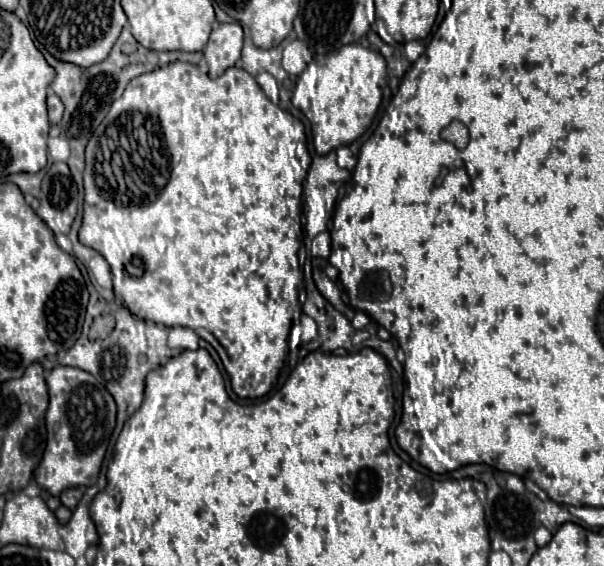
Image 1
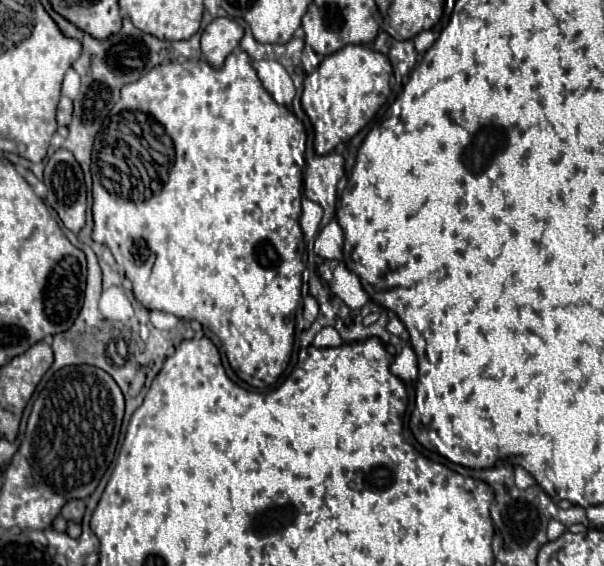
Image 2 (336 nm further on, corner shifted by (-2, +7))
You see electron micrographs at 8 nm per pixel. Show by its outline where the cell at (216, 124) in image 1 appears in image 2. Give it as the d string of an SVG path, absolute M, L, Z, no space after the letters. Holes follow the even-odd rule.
M234 51L226 57L226 63L216 69L204 59L166 63L158 65L134 83L122 87L120 101L112 107L112 119L104 131L102 151L98 161L92 165L92 213L94 229L92 239L106 243L112 251L118 267L132 281L132 291L136 301L148 311L164 311L180 319L194 319L208 325L214 335L222 341L226 357L236 375L256 389L272 385L288 365L288 357L294 343L294 313L302 299L302 271L306 269L306 245L300 229L300 199L302 199L302 171L306 167L306 131L302 121L296 119L292 111L274 103L272 95L262 87L250 57L244 51Z

